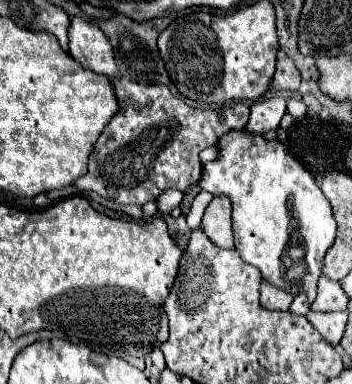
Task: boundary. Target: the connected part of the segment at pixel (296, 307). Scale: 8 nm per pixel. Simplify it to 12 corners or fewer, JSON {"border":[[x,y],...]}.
{"border":[[307,294],[295,296],[291,308],[293,314],[305,316],[309,312]]}

